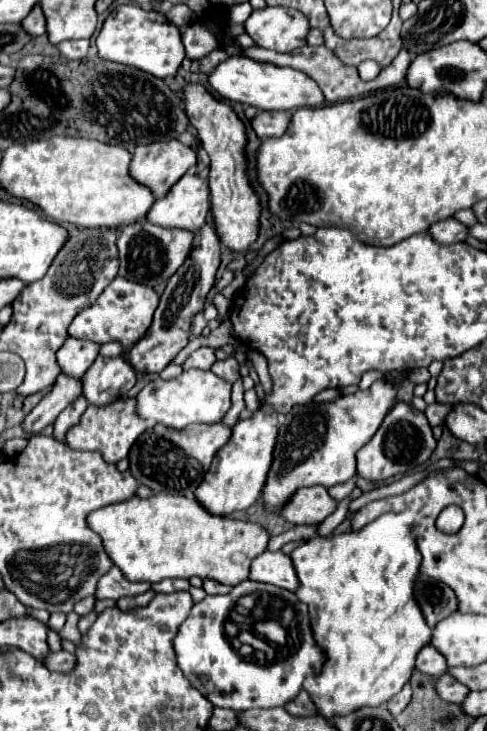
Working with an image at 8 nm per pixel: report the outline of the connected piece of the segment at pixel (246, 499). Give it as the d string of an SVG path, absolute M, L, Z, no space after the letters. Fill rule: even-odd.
M258 409L252 419L242 419L236 423L236 427L232 429L232 439L228 441L228 445L224 445L224 449L220 449L220 453L216 453L210 471L194 493L208 513L226 517L234 511L248 509L260 497L264 477L268 475L268 465L272 463L272 449L276 445L276 417L278 413L266 415L262 409Z

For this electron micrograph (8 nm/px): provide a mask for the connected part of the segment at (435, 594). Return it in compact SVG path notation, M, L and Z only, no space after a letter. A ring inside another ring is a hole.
M422 573L416 577L414 583L414 599L428 627L434 627L438 621L442 621L458 609L458 601L452 589L448 589L448 585L440 585L440 581L424 577Z

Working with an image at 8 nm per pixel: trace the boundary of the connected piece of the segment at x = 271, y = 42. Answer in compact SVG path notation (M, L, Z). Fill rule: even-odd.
M266 7L262 11L254 11L244 27L258 47L278 53L290 53L304 47L310 31L308 17L288 7Z

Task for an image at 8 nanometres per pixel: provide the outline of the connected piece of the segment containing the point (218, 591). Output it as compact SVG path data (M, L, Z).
M204 581L204 591L208 595L224 595L224 593L232 591L232 585L220 585L216 581Z

